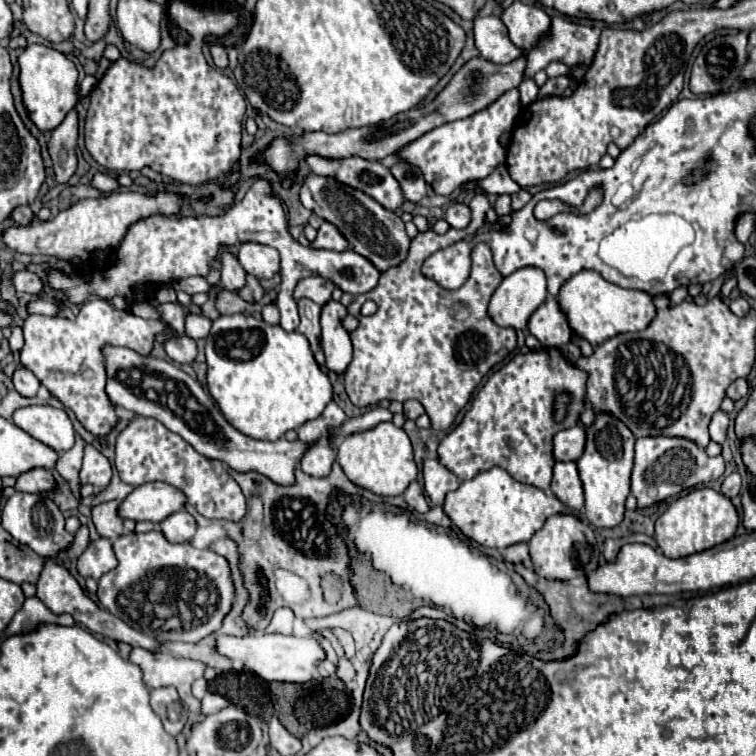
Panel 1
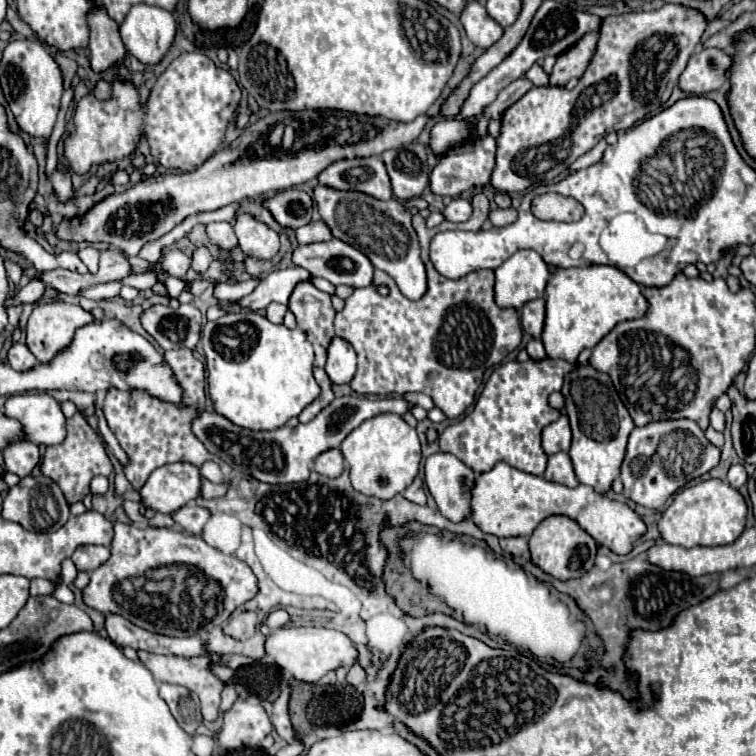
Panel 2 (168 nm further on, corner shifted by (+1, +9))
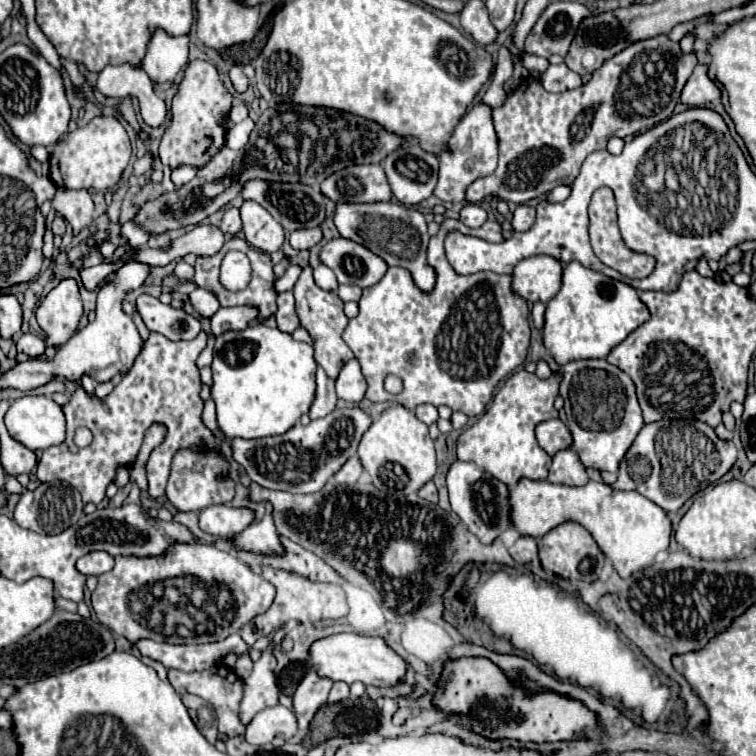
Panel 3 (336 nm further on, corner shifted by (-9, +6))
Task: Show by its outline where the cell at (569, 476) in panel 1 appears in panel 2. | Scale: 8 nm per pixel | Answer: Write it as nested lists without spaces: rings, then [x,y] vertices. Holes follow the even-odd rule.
[[[558,452],[558,454],[548,456],[548,466],[546,466],[544,478],[550,480],[550,482],[558,482],[558,484],[570,486],[570,488],[578,486],[578,480],[576,480],[576,474],[574,474],[574,468],[572,468],[572,460],[570,460],[568,452]]]

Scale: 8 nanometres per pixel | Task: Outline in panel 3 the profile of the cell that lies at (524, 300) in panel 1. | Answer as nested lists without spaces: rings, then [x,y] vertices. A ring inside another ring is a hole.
[[[534,255],[522,259],[512,271],[512,289],[522,299],[536,303],[536,301],[550,301],[558,289],[562,279],[562,265],[554,257],[548,255]]]

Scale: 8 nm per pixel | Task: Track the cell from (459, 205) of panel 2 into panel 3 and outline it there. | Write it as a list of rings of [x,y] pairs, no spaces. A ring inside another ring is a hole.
[[[466,203],[460,211],[460,221],[466,227],[480,227],[486,221],[486,211],[478,203]]]

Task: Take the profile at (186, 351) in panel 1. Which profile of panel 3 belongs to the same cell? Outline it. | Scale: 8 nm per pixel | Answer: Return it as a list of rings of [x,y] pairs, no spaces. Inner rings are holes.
[[[140,295],[136,299],[136,309],[150,331],[168,337],[170,341],[192,341],[202,331],[198,317],[186,313],[184,309],[162,305],[152,295]]]

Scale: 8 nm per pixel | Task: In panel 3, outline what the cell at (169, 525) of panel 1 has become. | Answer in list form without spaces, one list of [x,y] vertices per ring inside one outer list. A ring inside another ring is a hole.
[[[210,505],[198,513],[200,519],[200,529],[210,535],[226,537],[244,531],[252,519],[254,513],[250,509],[236,509],[236,507],[226,507],[226,505]]]

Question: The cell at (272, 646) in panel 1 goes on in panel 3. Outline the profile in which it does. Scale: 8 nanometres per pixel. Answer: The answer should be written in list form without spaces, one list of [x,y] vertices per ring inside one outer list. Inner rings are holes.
[[[338,633],[328,635],[318,641],[314,641],[308,649],[310,663],[316,669],[320,677],[332,679],[332,681],[362,681],[364,685],[376,685],[376,687],[390,687],[402,681],[406,663],[402,657],[398,657],[380,637],[366,637],[356,633]]]

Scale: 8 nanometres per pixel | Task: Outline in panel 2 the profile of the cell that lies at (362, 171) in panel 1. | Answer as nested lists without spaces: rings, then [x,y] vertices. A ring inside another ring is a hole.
[[[380,156],[334,162],[332,166],[328,166],[328,170],[320,172],[318,182],[334,190],[364,192],[378,200],[392,198],[390,178],[386,174],[386,168]]]

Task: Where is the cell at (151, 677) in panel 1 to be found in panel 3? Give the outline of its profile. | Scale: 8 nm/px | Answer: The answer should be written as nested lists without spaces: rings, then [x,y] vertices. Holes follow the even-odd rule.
[[[214,665],[208,671],[194,671],[194,673],[168,669],[168,681],[180,695],[182,693],[194,693],[194,695],[202,697],[204,701],[212,703],[212,707],[218,713],[218,729],[220,729],[220,733],[226,733],[228,737],[244,735],[244,725],[242,725],[242,721],[238,717],[238,705],[240,705],[240,699],[242,699],[242,679],[230,667]]]

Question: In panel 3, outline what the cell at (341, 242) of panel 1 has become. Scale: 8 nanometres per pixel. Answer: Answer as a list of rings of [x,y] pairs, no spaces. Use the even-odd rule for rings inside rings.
[[[316,227],[316,229],[300,229],[300,231],[294,231],[290,235],[290,245],[294,249],[310,249],[314,245],[318,245],[322,241],[322,229]]]

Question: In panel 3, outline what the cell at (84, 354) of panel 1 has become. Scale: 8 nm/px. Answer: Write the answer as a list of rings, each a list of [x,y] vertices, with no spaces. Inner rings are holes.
[[[74,279],[60,281],[40,303],[36,319],[46,335],[48,347],[64,345],[78,329],[82,319],[82,303],[78,283]]]

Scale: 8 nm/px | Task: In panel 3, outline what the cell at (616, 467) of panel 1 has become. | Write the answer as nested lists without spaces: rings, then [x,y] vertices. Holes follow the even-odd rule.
[[[606,359],[570,361],[562,371],[564,379],[560,383],[560,395],[564,399],[568,429],[574,437],[572,449],[586,469],[618,473],[620,461],[644,427],[634,383],[622,369],[610,365]]]

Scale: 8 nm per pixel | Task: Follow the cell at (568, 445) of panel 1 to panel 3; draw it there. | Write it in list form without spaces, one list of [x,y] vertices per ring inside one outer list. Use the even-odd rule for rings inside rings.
[[[550,419],[538,425],[536,439],[548,455],[556,455],[558,451],[572,447],[572,433],[560,419]]]

